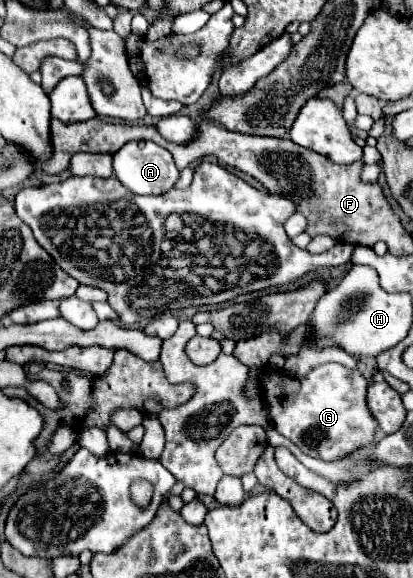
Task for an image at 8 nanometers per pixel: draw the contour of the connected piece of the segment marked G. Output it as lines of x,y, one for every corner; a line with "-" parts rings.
340,363
318,365
308,375
302,375
302,377
290,377
286,373
276,375
276,371
268,371
268,373
262,373
260,385
262,385
262,395
278,397
278,405
268,407
270,417
276,425
276,431
282,433
284,437
288,437
296,447
302,449
302,453
306,453
310,457
320,457
324,461
334,461
334,459
340,459
344,455
354,453
360,447
370,445
372,439
374,439
376,421
372,419
372,415
366,407
366,387
368,387
368,383
360,373
356,373
350,379
348,369
342,367

